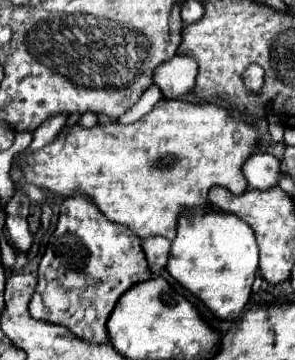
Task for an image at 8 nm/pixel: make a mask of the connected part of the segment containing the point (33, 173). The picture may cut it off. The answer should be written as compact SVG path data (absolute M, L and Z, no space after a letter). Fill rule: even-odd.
M160 99L150 113L130 125L108 123L94 125L90 129L82 125L66 125L48 147L20 153L18 163L28 183L62 197L84 195L104 213L108 221L126 225L140 239L162 235L172 241L180 211L204 205L210 187L222 185L236 195L246 189L242 163L256 149L256 137L258 131L252 125L248 125L242 117L232 115L222 105L208 101L190 103L180 99Z

